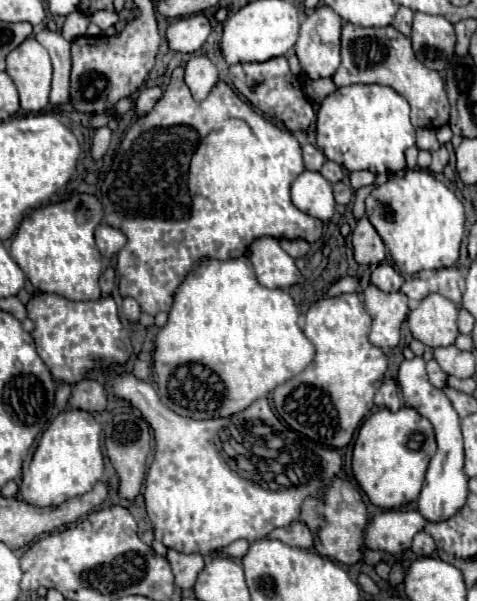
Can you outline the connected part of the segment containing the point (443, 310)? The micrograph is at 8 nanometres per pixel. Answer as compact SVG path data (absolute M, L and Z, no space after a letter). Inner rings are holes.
M432 293L408 313L408 329L426 347L448 347L458 337L458 307L440 293Z

